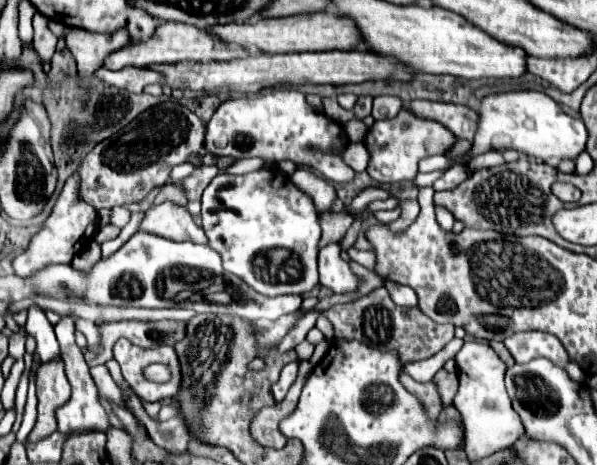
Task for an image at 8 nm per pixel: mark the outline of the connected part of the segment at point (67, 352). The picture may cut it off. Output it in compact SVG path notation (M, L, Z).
M63 316L61 322L55 324L55 334L57 334L57 340L61 344L61 360L65 362L65 374L71 382L71 388L73 388L71 400L65 404L65 408L57 410L57 422L59 422L57 430L63 436L77 436L83 432L107 432L111 428L109 416L99 402L99 394L97 394L97 388L93 384L93 378L89 376L89 366L83 358L83 352L75 344L75 320L71 316Z

